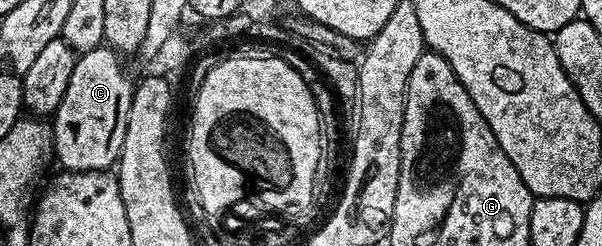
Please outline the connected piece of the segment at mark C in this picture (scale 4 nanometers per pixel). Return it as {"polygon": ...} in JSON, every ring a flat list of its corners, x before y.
{"polygon":[[101,47,90,51,89,53,82,53,77,56,76,66,70,75,70,83,66,87,66,95,62,95,62,103,58,103,54,116,51,118,50,124,52,126,52,147,54,150,55,160,61,161,63,168,68,171,75,171,81,173,82,171,108,171,113,168,120,160,120,153,124,150,124,137,126,135,126,127,128,126,128,116,130,115,130,103,132,102,132,90,134,88,133,78,128,78,124,74,124,69,120,66,121,58,118,56,116,50,107,47]]}

